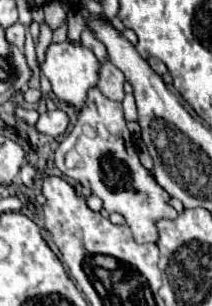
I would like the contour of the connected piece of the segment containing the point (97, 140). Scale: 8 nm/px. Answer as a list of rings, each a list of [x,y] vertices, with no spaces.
[[[97,86],[89,90],[73,132],[65,136],[55,150],[55,166],[65,176],[89,186],[91,192],[103,200],[103,208],[107,212],[123,214],[137,242],[157,242],[155,220],[177,216],[177,212],[167,204],[169,194],[139,162],[131,134],[123,120],[121,102],[103,96]]]

